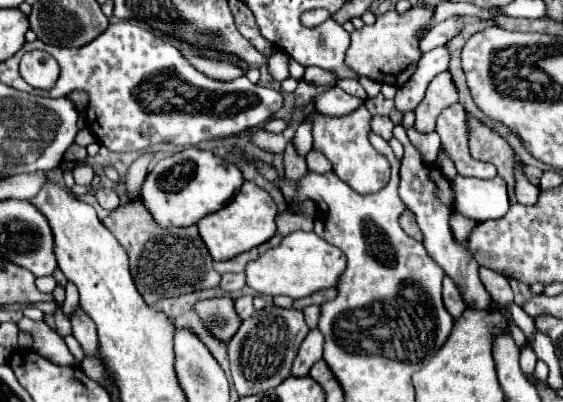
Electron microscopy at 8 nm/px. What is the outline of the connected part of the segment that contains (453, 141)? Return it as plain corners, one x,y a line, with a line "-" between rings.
459,102
445,108
439,114
435,132
439,134
441,144
449,152
449,156
455,162
455,168
461,176
473,176
473,178
493,178
493,176
497,176
495,166
485,164
485,162
477,162
469,156
467,118
465,118
463,106

